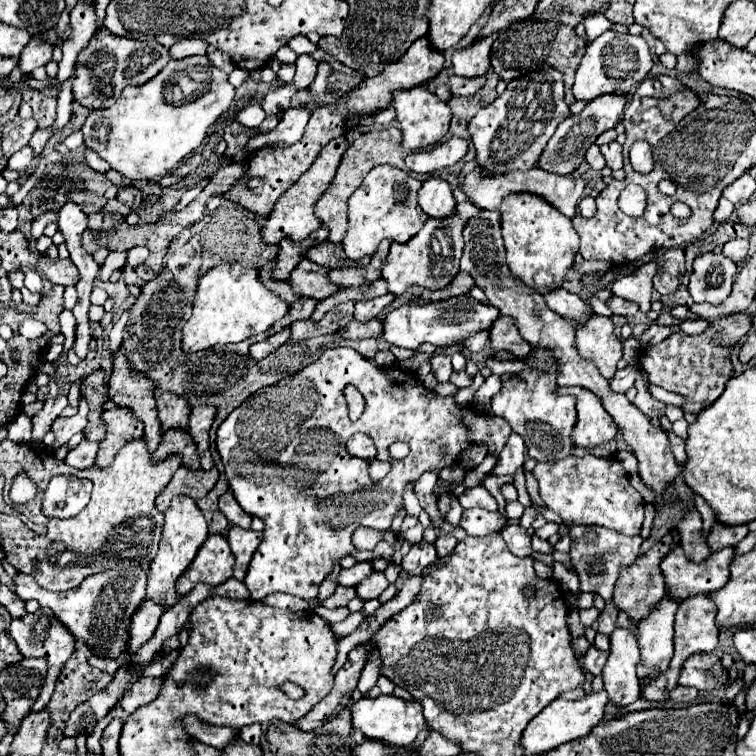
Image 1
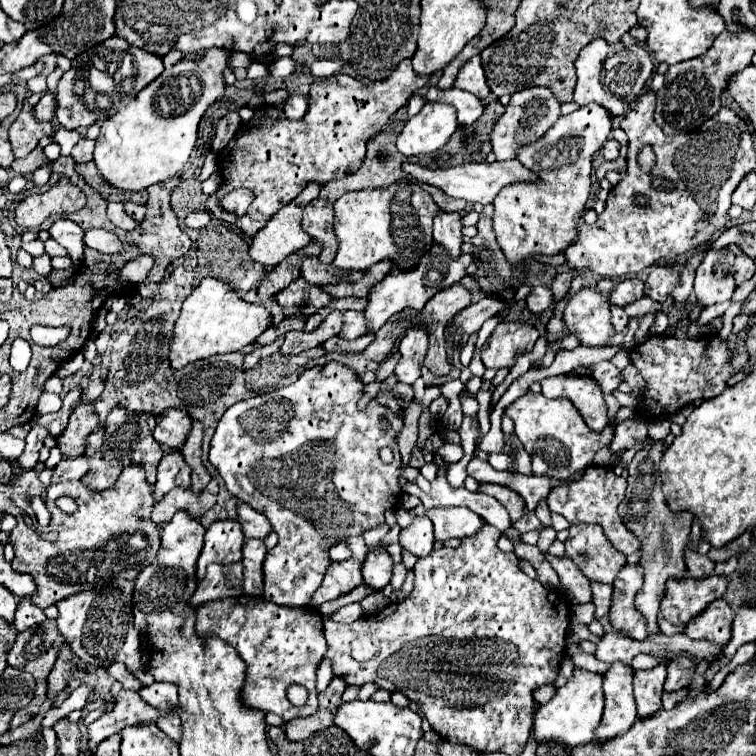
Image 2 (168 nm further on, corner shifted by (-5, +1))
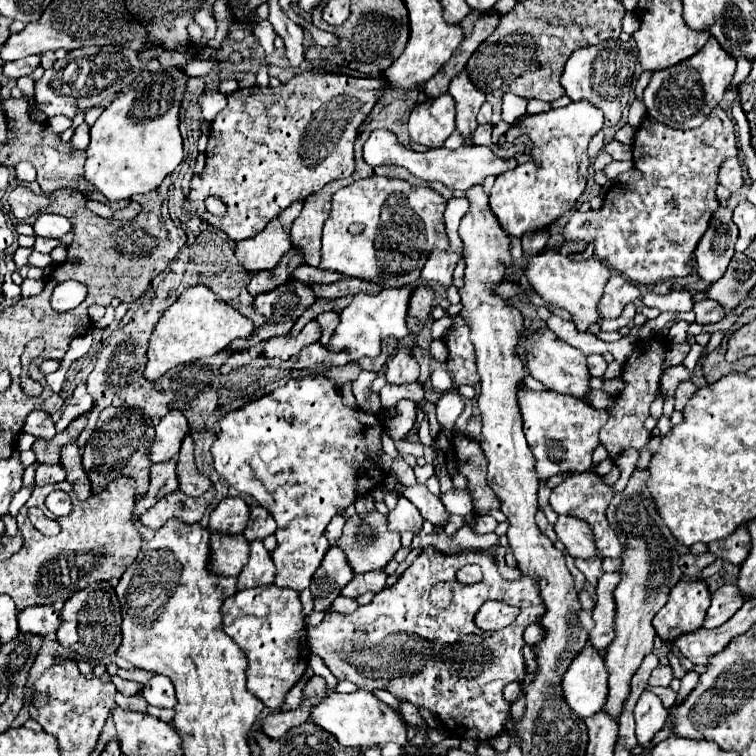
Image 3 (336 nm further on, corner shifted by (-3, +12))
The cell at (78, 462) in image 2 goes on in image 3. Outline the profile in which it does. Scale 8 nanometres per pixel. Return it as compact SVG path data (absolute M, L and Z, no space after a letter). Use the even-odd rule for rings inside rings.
M56 464L56 466L38 466L36 468L36 486L48 486L48 484L56 484L62 482L66 478L66 470Z

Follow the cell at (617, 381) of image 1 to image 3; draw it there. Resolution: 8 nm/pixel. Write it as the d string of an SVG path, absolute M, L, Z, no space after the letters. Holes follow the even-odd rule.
M598 354L588 356L588 372L590 372L590 376L600 378L604 374L604 370L606 370L606 360L602 356L598 356Z

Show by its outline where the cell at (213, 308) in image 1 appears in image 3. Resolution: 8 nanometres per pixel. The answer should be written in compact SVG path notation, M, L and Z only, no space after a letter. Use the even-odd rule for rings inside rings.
M192 286L162 314L162 318L154 326L146 350L148 362L144 368L144 378L158 380L162 374L178 364L214 356L232 340L248 338L252 330L252 322L230 308L226 302L218 300L212 290L208 290L206 286Z

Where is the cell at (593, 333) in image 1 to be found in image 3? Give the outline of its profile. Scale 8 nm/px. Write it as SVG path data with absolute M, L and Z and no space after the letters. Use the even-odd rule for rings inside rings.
M552 246L538 256L530 256L524 274L532 290L538 292L538 296L542 296L552 306L568 310L574 316L578 332L586 332L590 324L598 322L600 316L596 312L596 304L602 298L604 284L612 276L612 270L606 264L602 264L596 256L586 260L570 260L568 256L562 256L556 246Z

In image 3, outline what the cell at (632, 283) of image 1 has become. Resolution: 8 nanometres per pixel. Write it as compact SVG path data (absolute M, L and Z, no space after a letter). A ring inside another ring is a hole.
M614 274L604 288L602 302L598 302L600 318L606 318L606 320L618 318L624 306L634 302L638 296L640 296L640 290L634 284L626 282L620 274Z

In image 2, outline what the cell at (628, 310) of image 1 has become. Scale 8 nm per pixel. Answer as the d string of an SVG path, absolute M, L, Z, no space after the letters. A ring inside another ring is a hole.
M642 297L636 303L630 303L628 307L624 307L628 317L638 317L638 319L644 317L646 313L656 313L660 309L662 309L662 305L658 301L654 301L654 299L650 299L650 297Z

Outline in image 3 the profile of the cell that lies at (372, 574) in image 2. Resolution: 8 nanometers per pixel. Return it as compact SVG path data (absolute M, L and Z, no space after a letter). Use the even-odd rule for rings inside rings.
M372 510L366 514L354 514L352 518L346 520L342 536L336 540L336 546L342 548L346 562L350 564L350 568L354 568L354 574L366 574L366 572L374 572L374 570L382 570L396 554L396 550L402 546L400 544L400 534L394 530L388 530L386 524L386 516Z

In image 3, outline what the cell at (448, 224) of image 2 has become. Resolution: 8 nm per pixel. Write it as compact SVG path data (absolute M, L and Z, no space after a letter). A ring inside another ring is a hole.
M434 250L422 270L422 280L424 282L436 282L444 288L450 288L452 284L452 272L456 268L460 260L460 254L448 250L448 252L440 252L440 250Z

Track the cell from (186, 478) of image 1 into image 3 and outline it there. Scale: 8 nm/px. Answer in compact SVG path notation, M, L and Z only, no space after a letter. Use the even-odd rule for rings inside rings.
M210 488L200 498L190 498L176 490L158 500L148 512L144 512L140 516L140 522L152 530L162 528L162 524L166 524L170 518L180 518L186 524L196 524L200 522L212 500L214 500L214 488Z

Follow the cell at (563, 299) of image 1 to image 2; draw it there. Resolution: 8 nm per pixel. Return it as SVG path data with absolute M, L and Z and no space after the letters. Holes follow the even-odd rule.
M532 287L530 295L526 297L526 305L532 313L542 315L546 309L554 307L554 295L548 287Z

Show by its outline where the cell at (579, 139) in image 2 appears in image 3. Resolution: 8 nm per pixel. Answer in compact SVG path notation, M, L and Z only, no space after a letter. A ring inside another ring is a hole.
M570 102L564 108L552 108L544 114L528 114L504 134L506 142L522 134L534 140L532 158L526 164L502 172L490 190L492 212L508 236L522 236L528 230L546 228L576 206L588 180L588 142L602 126L604 114L598 108L590 102Z

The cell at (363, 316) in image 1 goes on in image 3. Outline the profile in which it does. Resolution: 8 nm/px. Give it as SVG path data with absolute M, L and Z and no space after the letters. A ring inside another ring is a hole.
M326 312L326 314L320 314L318 318L316 318L316 322L318 322L318 326L322 328L322 336L326 336L326 338L330 338L332 336L332 328L336 328L338 326L338 314L334 312Z

